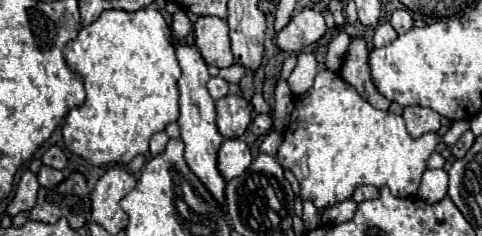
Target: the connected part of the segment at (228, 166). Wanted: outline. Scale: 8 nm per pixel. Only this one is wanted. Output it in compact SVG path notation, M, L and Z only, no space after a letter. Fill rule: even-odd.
M225 139L217 155L217 165L225 181L239 177L251 165L251 151L247 143L241 139Z

